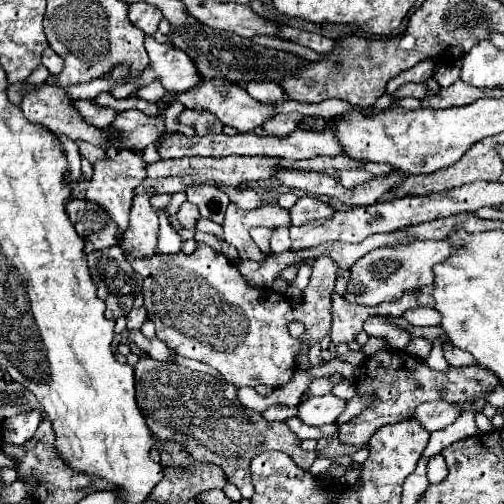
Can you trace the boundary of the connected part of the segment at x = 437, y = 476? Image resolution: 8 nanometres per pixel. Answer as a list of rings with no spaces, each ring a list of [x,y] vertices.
[[[436,455],[428,461],[428,481],[430,483],[440,483],[442,477],[448,475],[448,467],[444,463],[444,457],[442,455]]]

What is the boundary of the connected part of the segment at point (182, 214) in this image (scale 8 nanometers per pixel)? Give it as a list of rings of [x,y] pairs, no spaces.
[[[184,201],[182,207],[180,207],[180,211],[178,211],[178,221],[180,221],[186,229],[194,229],[194,223],[196,223],[198,217],[200,217],[198,207],[192,205],[190,201]]]

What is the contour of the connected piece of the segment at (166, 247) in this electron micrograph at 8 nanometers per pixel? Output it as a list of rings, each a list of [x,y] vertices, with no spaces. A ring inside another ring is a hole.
[[[158,209],[158,213],[160,213],[160,231],[158,231],[158,247],[156,247],[156,253],[176,253],[176,251],[180,251],[182,239],[172,229],[172,225],[168,221],[166,209]]]

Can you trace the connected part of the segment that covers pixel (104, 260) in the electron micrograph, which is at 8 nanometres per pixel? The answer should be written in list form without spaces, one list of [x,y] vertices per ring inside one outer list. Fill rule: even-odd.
[[[114,245],[114,247],[110,247],[110,249],[94,251],[94,253],[90,253],[86,259],[88,259],[88,267],[90,267],[94,279],[96,279],[98,283],[104,281],[106,287],[108,287],[108,291],[106,291],[106,295],[108,295],[106,301],[110,301],[110,303],[106,303],[106,311],[104,311],[106,319],[118,319],[118,317],[128,315],[128,311],[132,309],[132,303],[134,303],[134,291],[142,291],[142,277],[130,267],[130,263],[126,261],[126,257],[124,257],[124,253],[120,251],[120,247]]]

